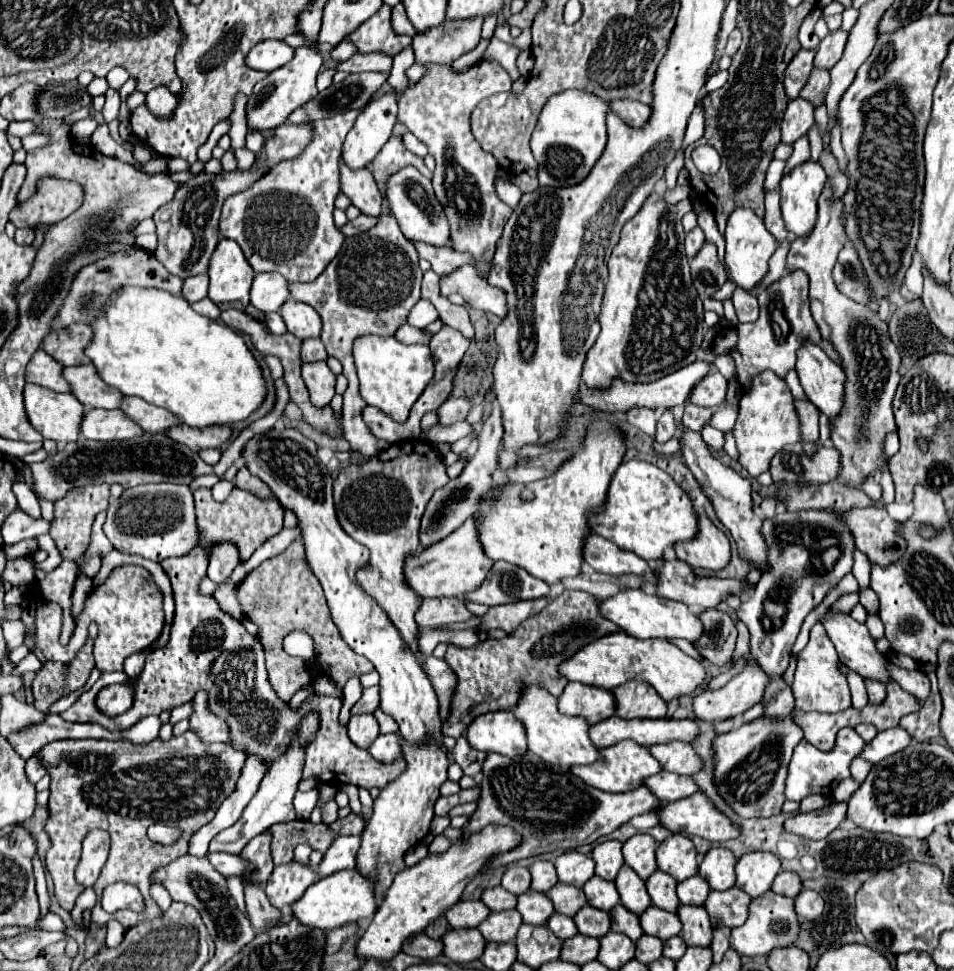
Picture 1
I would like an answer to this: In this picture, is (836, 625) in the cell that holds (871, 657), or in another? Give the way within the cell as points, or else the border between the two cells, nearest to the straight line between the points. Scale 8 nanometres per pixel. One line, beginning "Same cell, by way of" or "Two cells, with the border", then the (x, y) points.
Same cell, by way of (863, 655)

